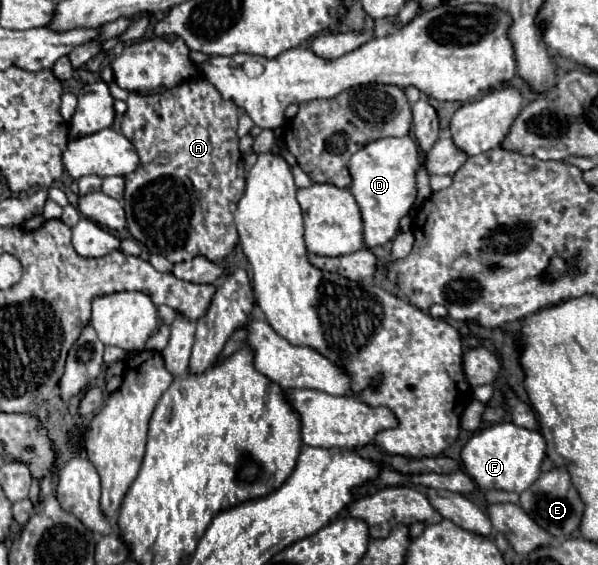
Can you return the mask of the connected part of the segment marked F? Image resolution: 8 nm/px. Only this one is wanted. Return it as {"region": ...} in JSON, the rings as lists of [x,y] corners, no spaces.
{"region":[[[510,421],[480,429],[464,445],[460,453],[464,471],[482,489],[502,489],[502,491],[514,491],[514,493],[522,493],[538,479],[544,455],[546,455],[544,437],[538,431],[518,427]]]}

